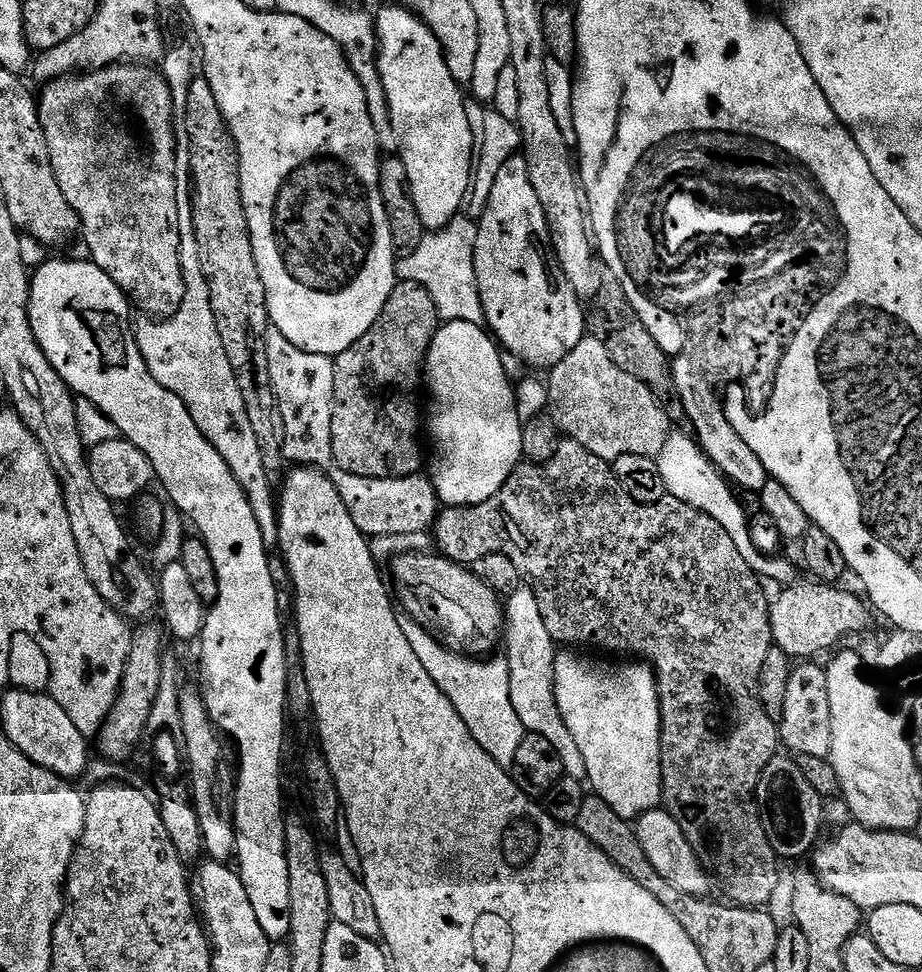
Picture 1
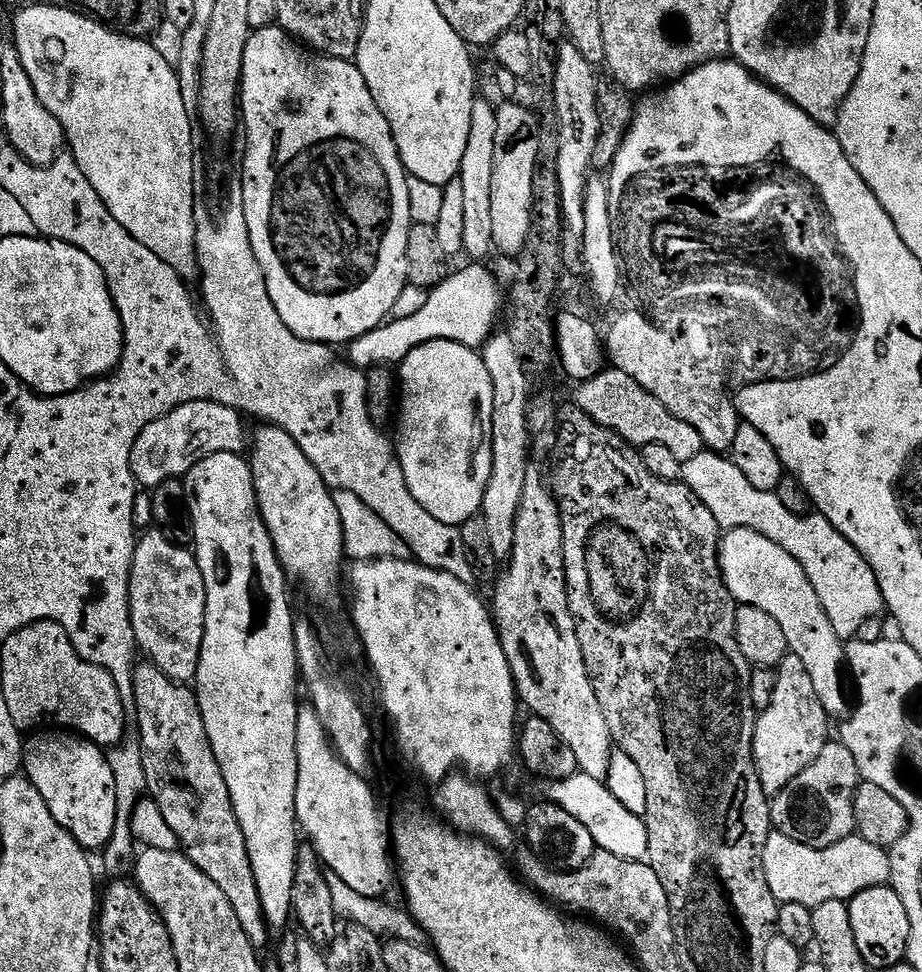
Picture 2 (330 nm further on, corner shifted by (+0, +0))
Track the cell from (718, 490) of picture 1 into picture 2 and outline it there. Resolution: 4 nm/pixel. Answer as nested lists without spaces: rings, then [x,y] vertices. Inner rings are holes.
[[[711,450],[699,452],[680,466],[682,483],[714,514],[721,529],[749,528],[770,542],[778,542],[806,570],[818,602],[826,610],[830,622],[841,638],[855,638],[862,622],[875,620],[885,611],[884,595],[872,568],[850,541],[838,534],[826,517],[819,514],[799,516],[790,514],[775,492],[754,490],[727,455]]]

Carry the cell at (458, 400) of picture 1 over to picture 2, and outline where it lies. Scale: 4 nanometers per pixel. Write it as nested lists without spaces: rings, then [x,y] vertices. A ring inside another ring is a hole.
[[[428,341],[416,349],[410,350],[403,361],[398,364],[398,415],[395,417],[396,456],[402,462],[402,474],[406,474],[406,482],[410,486],[410,494],[418,498],[418,506],[426,510],[426,514],[434,514],[438,522],[462,525],[471,516],[477,515],[482,506],[482,498],[486,494],[486,486],[490,482],[490,453],[492,451],[492,419],[494,418],[494,385],[490,382],[490,374],[486,370],[486,362],[483,355],[475,348],[467,348],[454,341]]]

